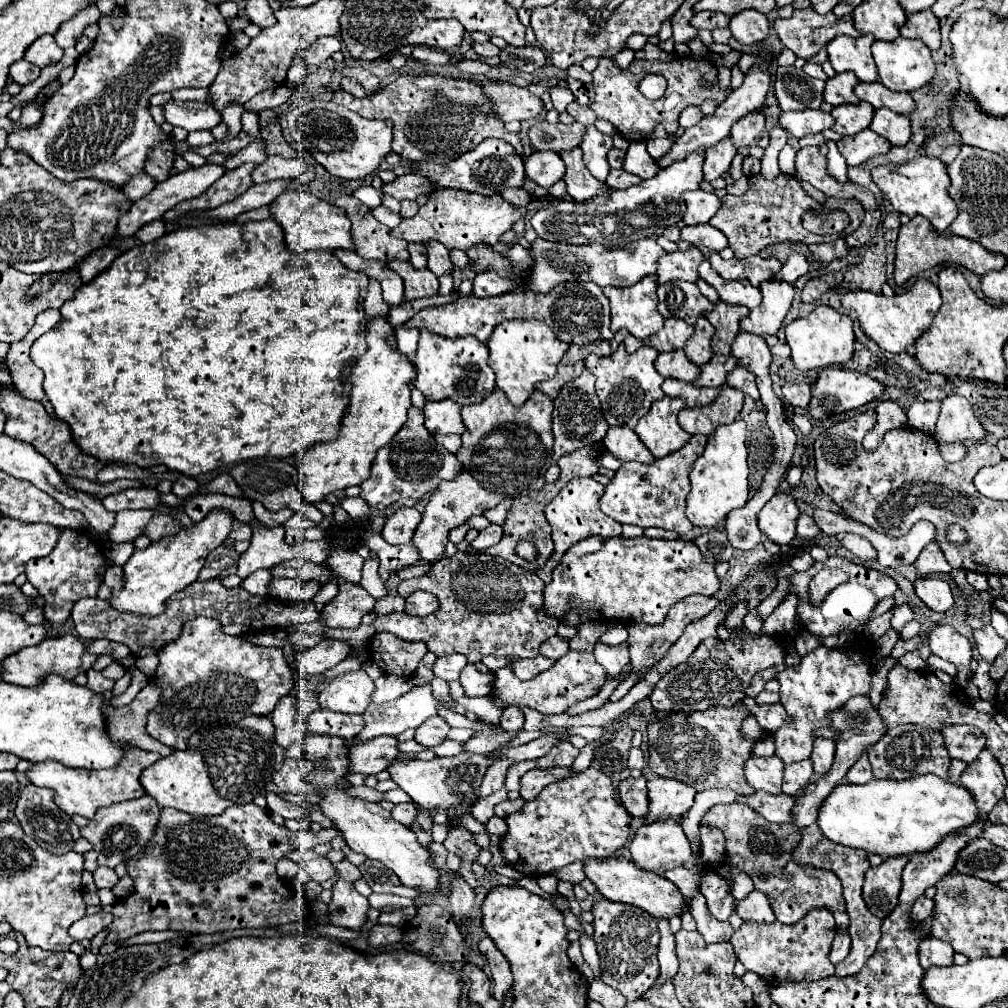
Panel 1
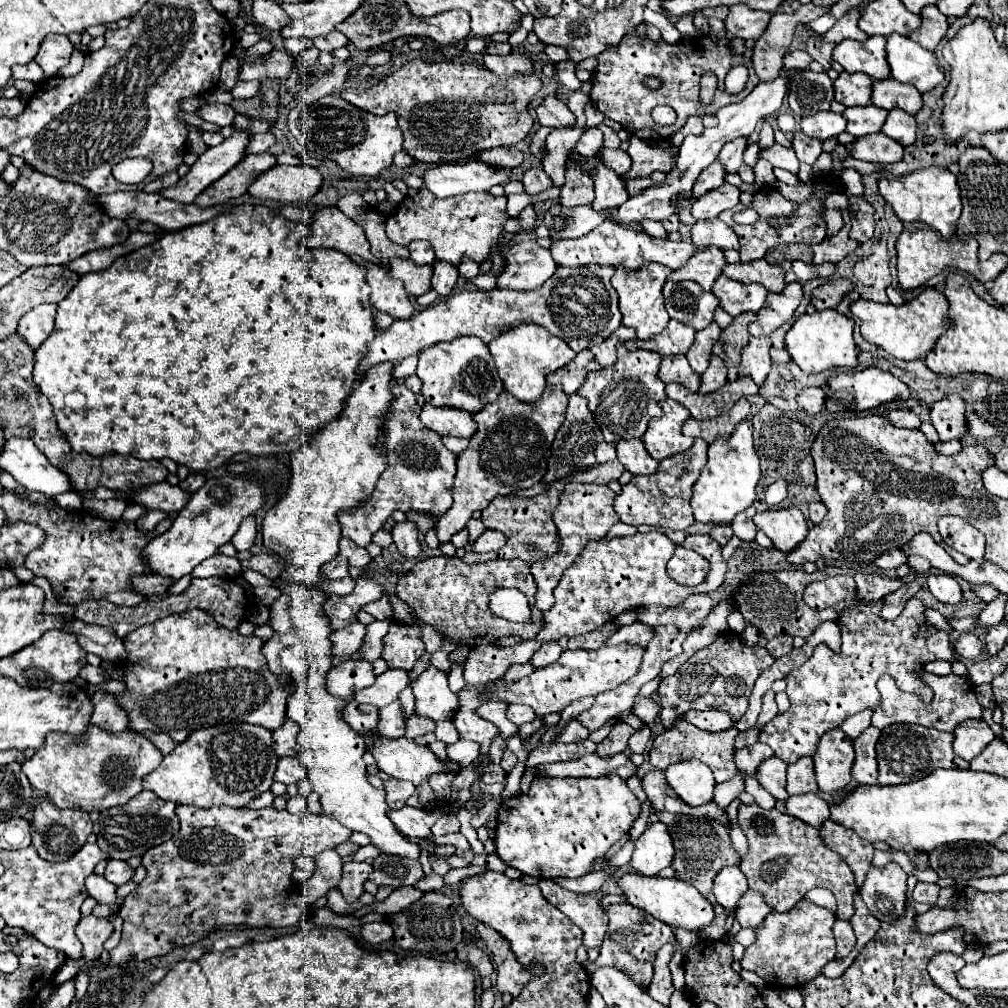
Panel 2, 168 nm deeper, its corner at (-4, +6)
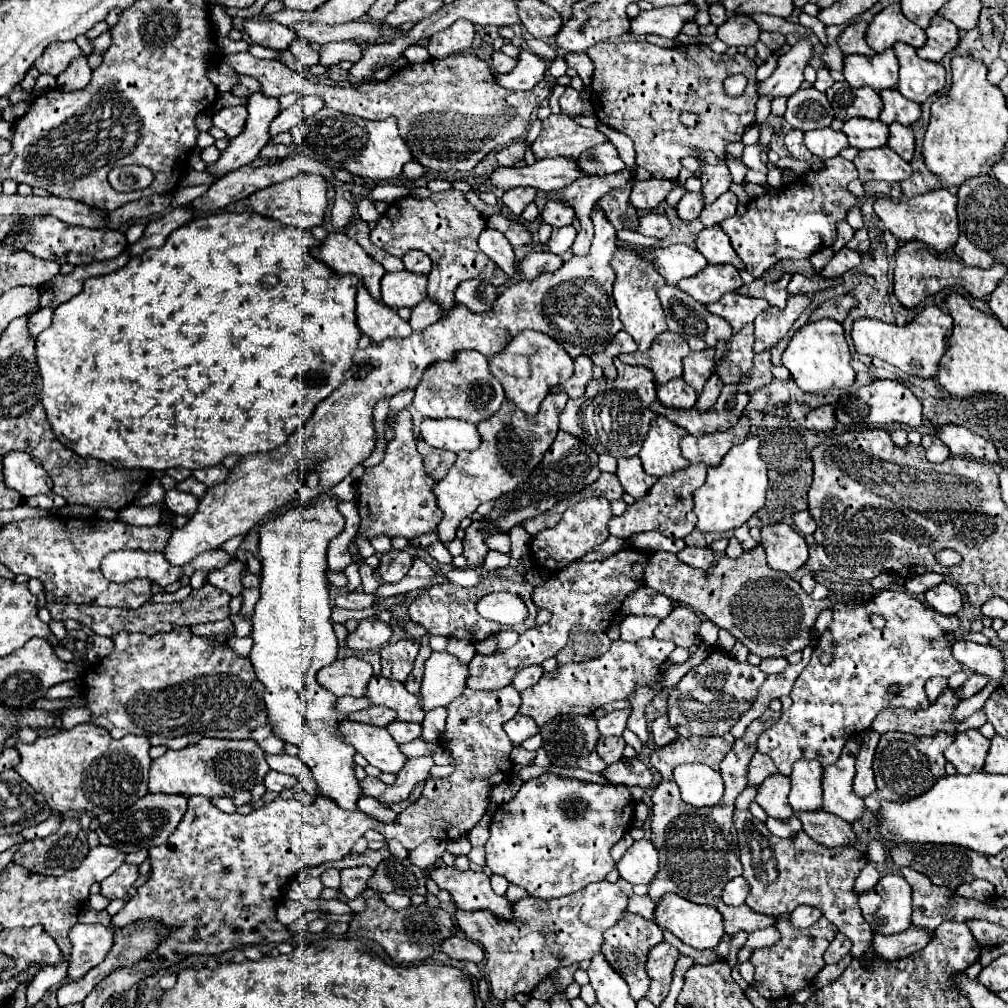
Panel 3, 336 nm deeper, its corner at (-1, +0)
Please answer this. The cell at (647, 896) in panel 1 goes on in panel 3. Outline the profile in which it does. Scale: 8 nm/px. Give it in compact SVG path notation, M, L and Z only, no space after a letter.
M664 896L656 904L656 922L696 950L716 950L726 934L724 918L716 908L696 906L680 896Z

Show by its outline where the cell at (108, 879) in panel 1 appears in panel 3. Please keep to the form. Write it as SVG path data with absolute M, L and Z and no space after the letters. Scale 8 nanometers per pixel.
M124 862L112 876L100 882L100 894L108 900L124 898L128 894L128 888L136 882L136 878L138 878L138 866Z

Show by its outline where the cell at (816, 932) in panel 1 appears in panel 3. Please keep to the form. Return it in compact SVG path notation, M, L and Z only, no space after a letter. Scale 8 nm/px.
M782 916L776 928L782 934L780 942L774 944L772 948L758 948L750 958L750 962L756 968L752 988L758 990L758 994L768 1000L790 998L794 992L812 986L814 976L824 968L822 954L826 952L826 948L830 946L832 938L838 932L838 928L824 916L810 928L792 928L792 924L788 924L788 916Z

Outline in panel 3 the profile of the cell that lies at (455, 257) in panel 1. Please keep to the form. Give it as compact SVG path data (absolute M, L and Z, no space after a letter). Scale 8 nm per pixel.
M464 280L456 288L456 304L466 306L470 312L488 312L498 298L496 286L482 280Z

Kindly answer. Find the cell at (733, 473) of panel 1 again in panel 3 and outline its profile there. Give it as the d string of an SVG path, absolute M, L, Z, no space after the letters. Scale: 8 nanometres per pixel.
M748 436L744 444L736 444L728 456L716 466L708 468L708 478L694 494L694 512L698 516L698 530L702 532L728 532L746 524L766 504L768 470L758 454L758 436Z

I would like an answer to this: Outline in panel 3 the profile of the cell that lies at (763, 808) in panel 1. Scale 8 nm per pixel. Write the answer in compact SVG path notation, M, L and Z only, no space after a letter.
M820 810L812 812L812 816L798 816L798 818L802 820L804 832L826 848L854 846L858 842L852 826L834 814Z

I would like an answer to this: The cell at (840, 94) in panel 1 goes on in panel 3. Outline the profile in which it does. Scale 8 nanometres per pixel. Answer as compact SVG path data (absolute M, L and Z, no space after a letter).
M836 82L826 90L826 96L834 108L836 118L842 122L850 118L878 120L882 112L882 100L878 92L870 88L852 88L848 82Z

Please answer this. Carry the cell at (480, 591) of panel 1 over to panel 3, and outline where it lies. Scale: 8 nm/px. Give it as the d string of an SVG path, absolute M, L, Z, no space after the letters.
M484 580L482 584L478 584L478 586L474 586L474 588L462 588L462 586L456 586L456 584L452 584L452 582L444 582L444 584L432 586L432 588L428 588L428 590L422 590L422 592L418 594L418 598L412 600L408 612L410 612L412 622L420 624L420 626L423 626L432 635L446 636L446 638L448 638L448 636L458 636L458 638L462 638L462 640L468 640L468 642L476 644L476 642L482 642L484 638L488 638L488 636L492 636L492 634L498 634L498 632L502 630L502 624L484 620L484 618L476 612L476 602L478 602L482 596L486 596L486 594L490 594L490 592L498 592L498 590L508 590L508 592L518 594L528 607L529 616L524 622L517 624L517 633L522 634L525 630L533 627L538 608L536 608L536 606L532 604L532 600L530 600L532 586L530 586L528 582L524 582L524 584L514 584L514 582L508 582L508 580Z

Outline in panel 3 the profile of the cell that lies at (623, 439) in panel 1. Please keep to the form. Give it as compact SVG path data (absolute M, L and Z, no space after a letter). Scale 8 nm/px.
M638 456L620 458L616 476L618 476L624 492L630 494L634 500L642 500L648 494L648 490L656 484L656 478L652 478L644 472Z

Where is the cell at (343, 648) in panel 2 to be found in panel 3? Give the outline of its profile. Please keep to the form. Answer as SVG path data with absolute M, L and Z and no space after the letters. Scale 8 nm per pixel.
M364 618L360 620L356 632L348 636L348 648L356 652L380 650L388 644L392 636L392 626L382 622L380 618Z

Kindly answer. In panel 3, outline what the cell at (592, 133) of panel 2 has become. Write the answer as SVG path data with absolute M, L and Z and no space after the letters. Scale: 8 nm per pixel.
M610 142L584 152L584 156L580 156L578 164L580 164L580 170L586 172L588 176L608 176L608 174L622 172L626 168L626 164L620 160L614 144L610 144Z

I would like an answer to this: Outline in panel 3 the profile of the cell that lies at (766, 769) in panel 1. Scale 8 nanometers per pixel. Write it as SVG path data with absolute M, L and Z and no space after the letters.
M774 774L762 782L756 802L764 808L768 816L778 820L790 820L794 812L788 804L788 792L790 792L790 778L782 774Z

